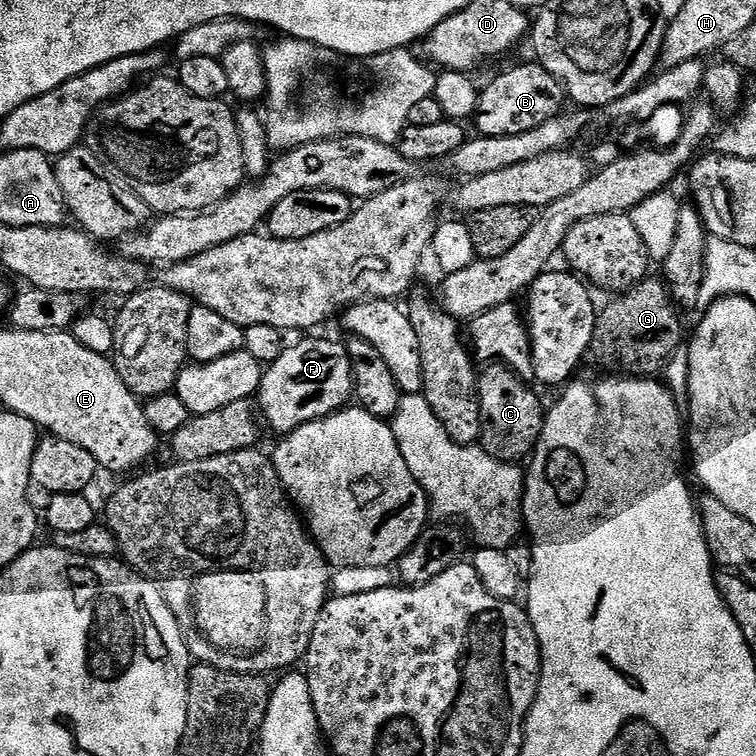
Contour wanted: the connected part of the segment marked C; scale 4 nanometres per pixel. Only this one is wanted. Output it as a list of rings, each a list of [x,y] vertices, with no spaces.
[[[489,364],[479,373],[478,391],[480,394],[480,439],[479,447],[496,460],[520,462],[520,459],[531,457],[536,450],[536,443],[544,429],[546,419],[546,404],[536,397],[533,385],[527,380],[519,380],[510,369],[502,364]]]

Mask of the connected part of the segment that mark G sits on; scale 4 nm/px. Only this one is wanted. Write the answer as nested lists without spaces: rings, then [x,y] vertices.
[[[646,278],[640,284],[634,285],[628,292],[619,293],[615,298],[609,299],[612,301],[605,308],[603,305],[599,309],[590,356],[591,359],[596,359],[602,367],[612,368],[608,370],[625,368],[625,370],[620,370],[636,378],[656,378],[663,373],[664,367],[667,366],[674,354],[674,350],[678,350],[682,346],[683,340],[680,339],[684,336],[684,328],[680,325],[679,314],[681,315],[681,313],[678,311],[678,305],[672,299],[672,293],[668,291],[668,286],[663,279],[652,279]]]

